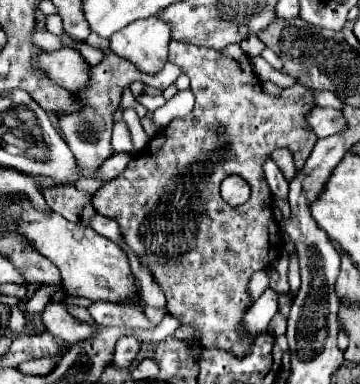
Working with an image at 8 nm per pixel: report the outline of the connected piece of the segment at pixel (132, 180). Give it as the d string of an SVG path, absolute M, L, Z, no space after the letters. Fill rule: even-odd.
M172 40L168 62L180 66L180 70L190 78L196 104L186 118L176 118L176 124L172 120L172 124L162 130L166 140L160 146L150 146L146 154L142 152L138 158L132 158L126 170L112 182L104 184L93 198L76 190L74 184L58 184L46 188L42 194L49 208L70 222L80 222L84 204L92 200L95 210L118 222L122 242L140 258L144 266L150 268L154 280L168 300L168 312L182 324L194 326L200 332L200 344L204 348L222 348L242 356L250 350L250 344L244 342L240 334L236 334L236 322L240 322L240 314L244 314L244 310L250 306L248 280L254 272L272 266L274 260L270 258L270 252L274 252L274 248L278 248L278 258L282 252L282 246L272 246L278 242L278 238L282 238L282 234L276 230L276 222L260 220L260 190L268 190L260 166L266 156L282 146L290 148L298 170L304 166L312 146L316 144L316 134L312 134L310 126L304 122L304 114L314 104L312 93L310 89L296 84L283 89L279 97L264 94L262 84L252 70L252 62L240 44L230 44L222 50L210 50ZM230 174L238 174L252 182L252 196L246 202L246 210L244 204L238 206L236 212L232 208L232 218L230 206L220 196L220 184Z

